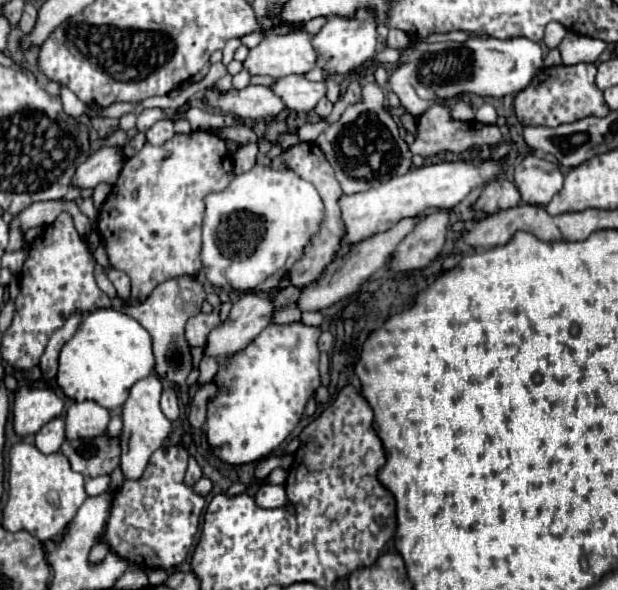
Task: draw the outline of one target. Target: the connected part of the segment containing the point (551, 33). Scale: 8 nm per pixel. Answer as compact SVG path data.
M552 21L552 23L548 23L548 25L546 25L544 43L546 43L550 49L554 49L554 47L558 47L558 45L560 45L560 41L564 39L564 35L566 35L564 25L560 25L558 21Z

